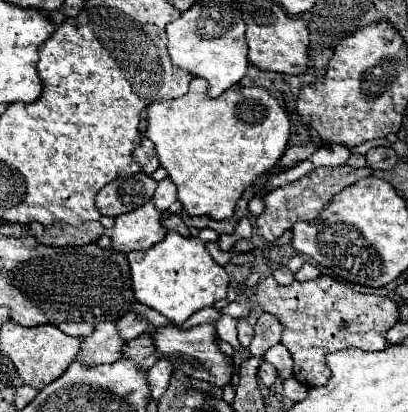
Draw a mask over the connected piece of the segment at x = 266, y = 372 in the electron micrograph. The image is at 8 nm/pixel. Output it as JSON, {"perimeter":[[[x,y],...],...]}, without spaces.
{"perimeter":[[[262,361],[260,369],[258,369],[258,377],[262,379],[262,383],[264,383],[264,385],[272,387],[272,385],[274,385],[274,381],[276,381],[276,377],[278,377],[278,373],[276,373],[276,369],[274,369],[268,361]]]}

